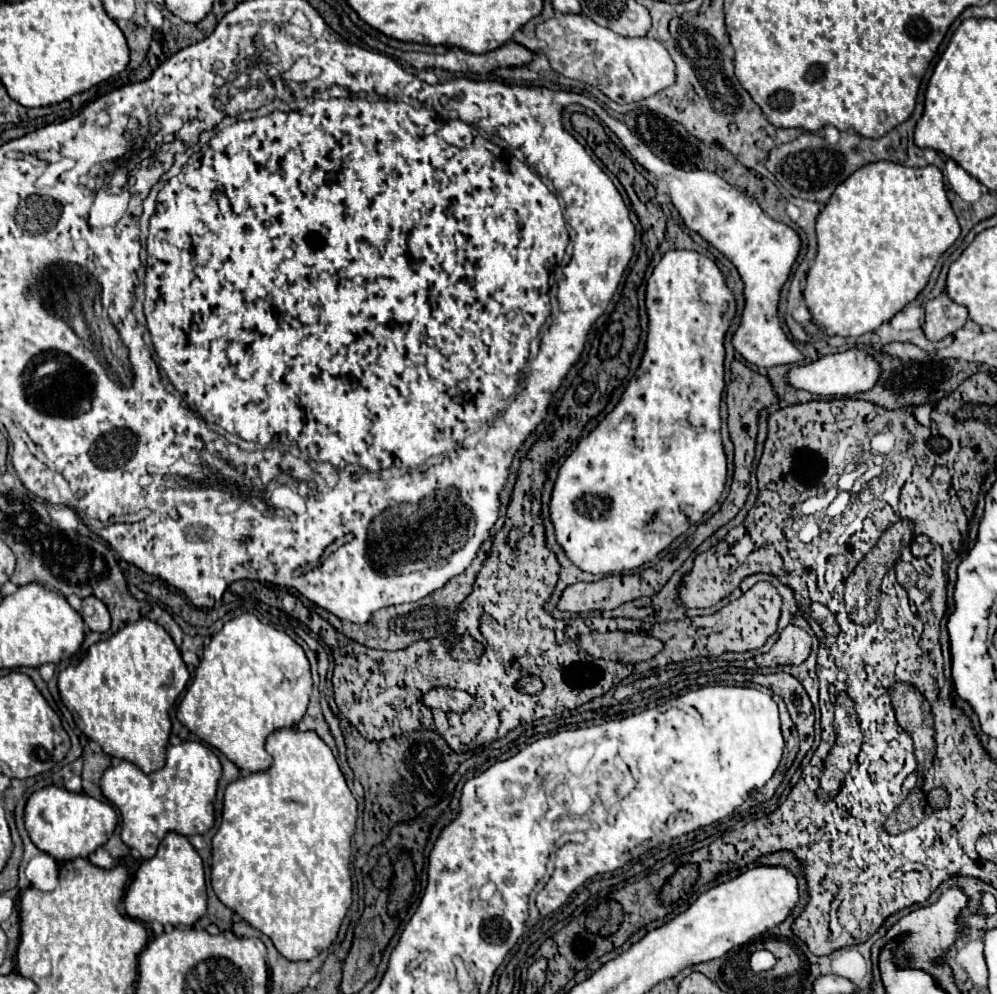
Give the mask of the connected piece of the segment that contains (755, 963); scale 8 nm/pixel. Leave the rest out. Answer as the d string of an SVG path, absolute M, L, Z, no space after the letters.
M758 950L752 954L750 958L750 966L754 972L762 972L762 970L770 970L772 968L772 954L768 950Z

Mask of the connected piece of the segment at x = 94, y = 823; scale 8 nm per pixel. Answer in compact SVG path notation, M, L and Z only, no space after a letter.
M46 786L34 792L26 804L26 830L38 850L54 856L58 862L88 858L96 848L106 844L118 824L114 808L88 794L76 794L66 788Z

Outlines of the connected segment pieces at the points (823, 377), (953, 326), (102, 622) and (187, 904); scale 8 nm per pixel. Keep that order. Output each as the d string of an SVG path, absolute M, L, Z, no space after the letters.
M850 348L846 352L822 356L816 362L810 362L806 366L792 368L788 374L788 382L794 388L806 390L806 392L812 392L818 396L854 396L854 394L872 390L876 386L880 374L882 374L882 368L874 360L872 354L868 354L866 350L860 350L860 348Z
M940 294L938 298L926 304L926 320L924 332L932 340L942 340L948 334L954 334L968 320L968 310L948 298L948 294Z
M84 598L82 600L82 610L80 610L84 622L94 630L94 632L106 632L110 628L110 612L104 602L98 598Z
M170 832L164 842L158 846L158 852L154 858L144 860L142 866L138 868L134 882L130 884L126 896L124 896L124 908L130 918L136 918L140 922L154 922L158 920L160 924L172 924L172 926L192 926L196 924L204 914L206 914L206 878L204 878L204 864L202 858L198 856L196 848L188 842L186 836Z

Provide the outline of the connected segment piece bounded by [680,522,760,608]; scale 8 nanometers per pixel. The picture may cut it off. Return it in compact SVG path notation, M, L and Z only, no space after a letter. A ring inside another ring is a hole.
M742 522L740 526L728 532L724 542L696 556L692 572L682 578L682 590L680 590L682 604L686 608L708 608L724 600L746 576L752 576L756 574L756 570L760 570L760 562L756 562L756 558L748 558L748 554L752 554L752 542L748 542L746 524ZM732 548L738 548L738 558L730 552Z

